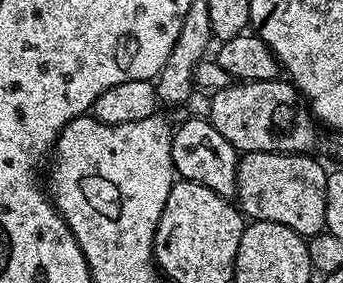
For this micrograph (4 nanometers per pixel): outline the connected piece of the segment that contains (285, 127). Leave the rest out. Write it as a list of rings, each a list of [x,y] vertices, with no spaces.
[[[288,79],[275,80],[247,80],[244,82],[230,83],[227,88],[218,88],[212,93],[209,100],[209,123],[231,142],[238,153],[247,152],[287,152],[290,154],[309,154],[313,147],[321,140],[322,129],[318,121],[314,120],[313,113],[303,103],[303,97],[296,86]]]

